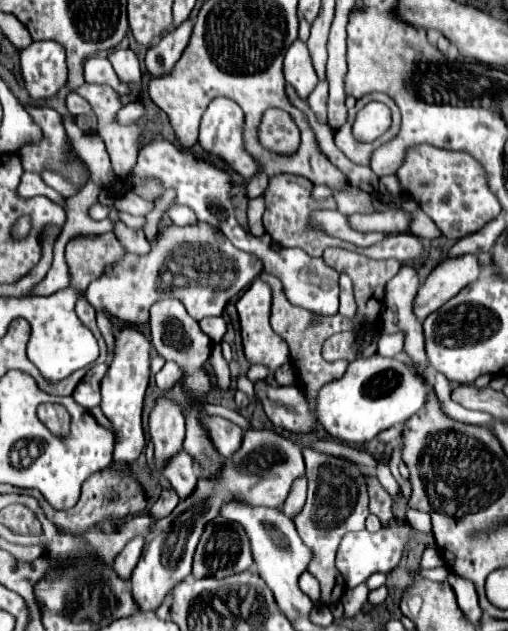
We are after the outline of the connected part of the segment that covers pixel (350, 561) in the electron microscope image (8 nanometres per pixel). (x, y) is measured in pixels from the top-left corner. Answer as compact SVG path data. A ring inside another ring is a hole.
M393 517L393 521L389 523L389 527L381 527L377 533L369 533L369 531L359 531L359 533L347 533L339 545L337 551L337 559L335 565L339 569L339 573L345 577L345 583L349 589L357 587L359 583L367 581L369 575L381 571L381 573L389 573L393 567L397 567L397 563L401 561L401 555L407 547L407 543L415 539L417 543L421 541L421 545L425 547L435 547L435 539L427 533L421 533L417 529L413 529L407 521Z

